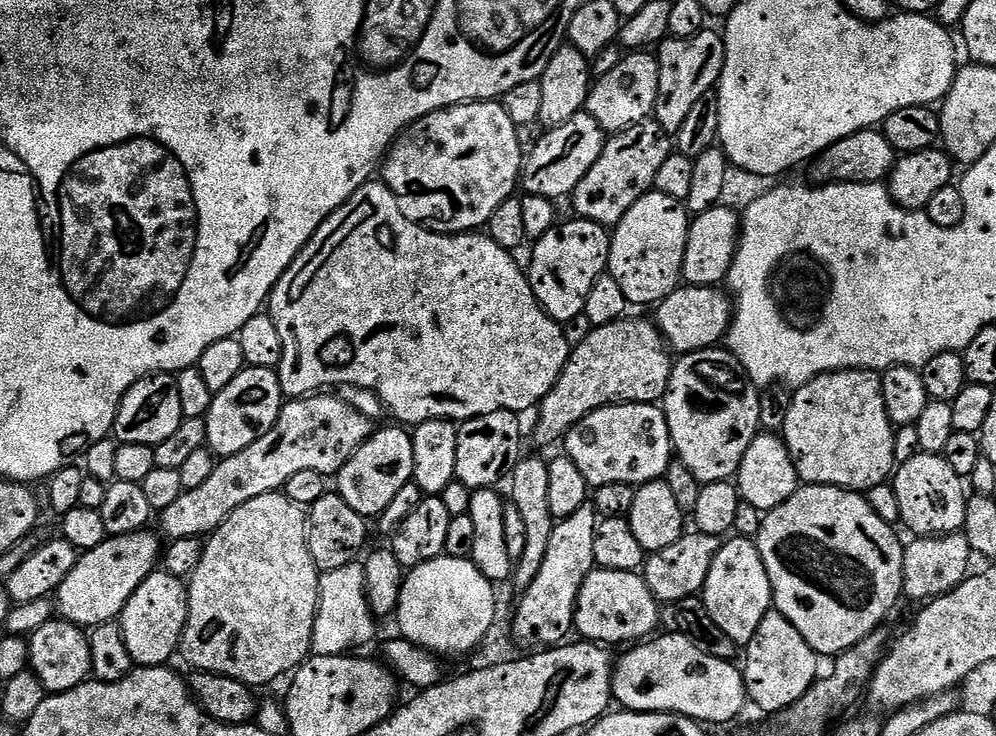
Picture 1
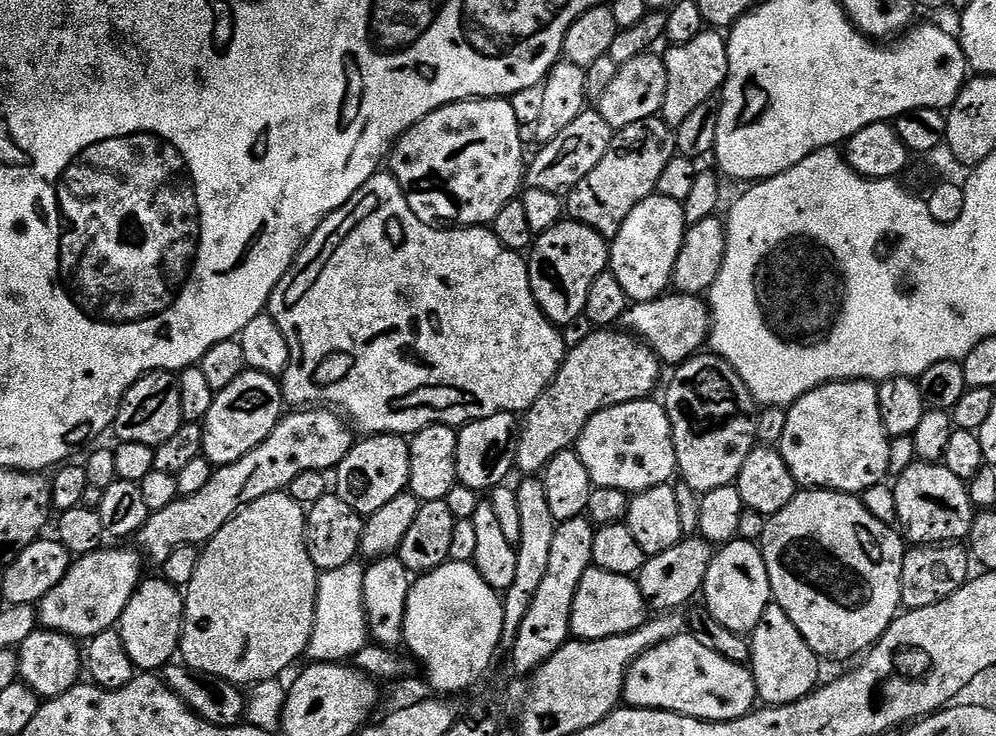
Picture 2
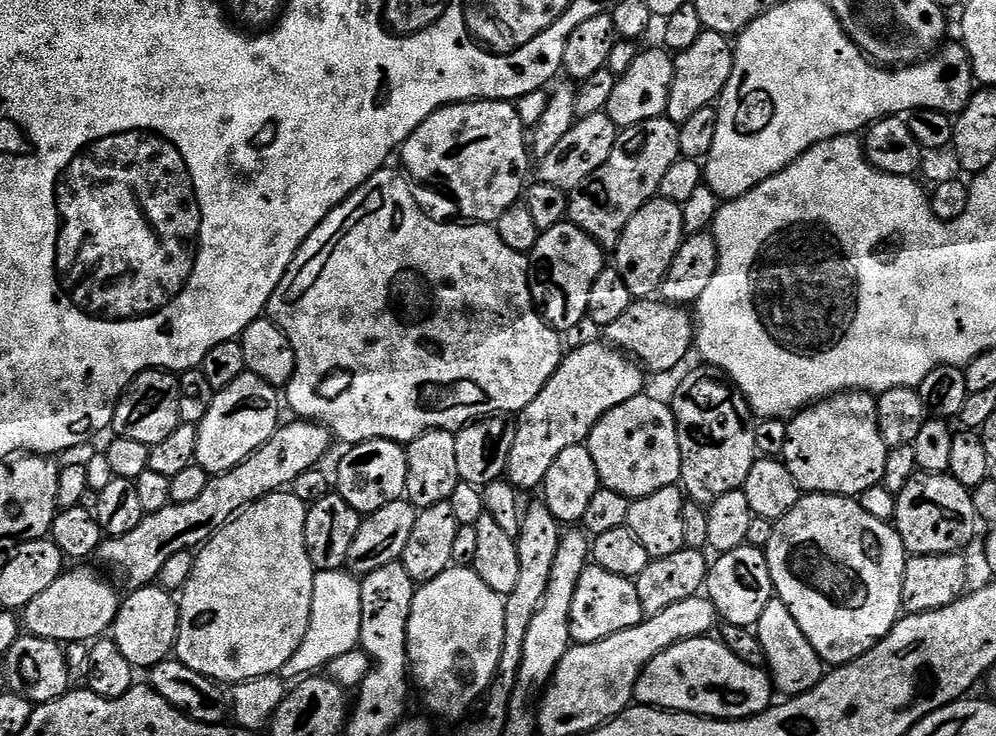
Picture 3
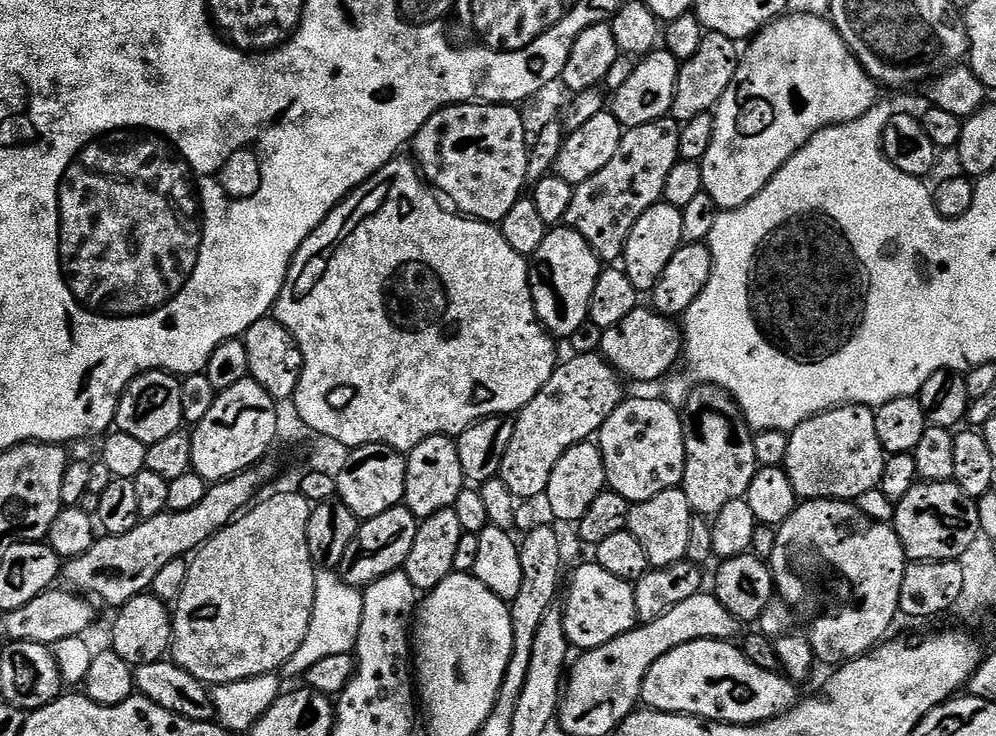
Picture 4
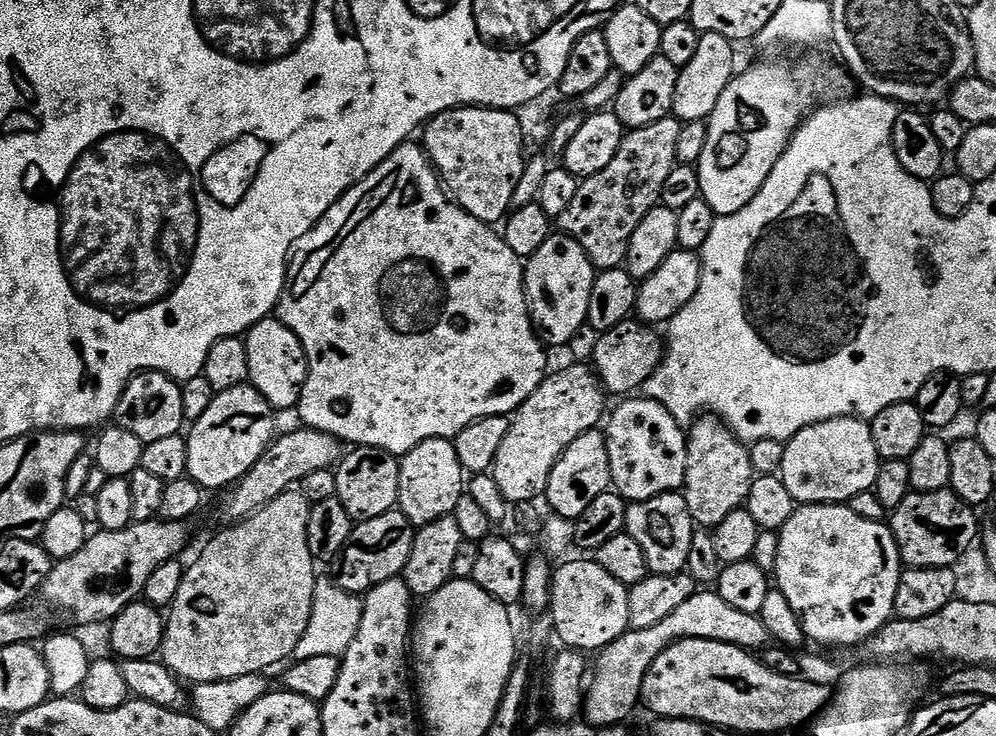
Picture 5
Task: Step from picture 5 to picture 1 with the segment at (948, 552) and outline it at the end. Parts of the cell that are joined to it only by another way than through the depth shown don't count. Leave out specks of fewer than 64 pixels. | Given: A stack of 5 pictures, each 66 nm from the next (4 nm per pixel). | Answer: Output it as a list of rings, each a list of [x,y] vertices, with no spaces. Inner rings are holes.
[[[917,452],[895,469],[890,485],[898,500],[899,523],[908,527],[913,537],[949,536],[950,533],[963,529],[968,505],[966,491],[964,492],[966,484],[961,476],[954,474],[950,462],[946,462],[943,455]]]

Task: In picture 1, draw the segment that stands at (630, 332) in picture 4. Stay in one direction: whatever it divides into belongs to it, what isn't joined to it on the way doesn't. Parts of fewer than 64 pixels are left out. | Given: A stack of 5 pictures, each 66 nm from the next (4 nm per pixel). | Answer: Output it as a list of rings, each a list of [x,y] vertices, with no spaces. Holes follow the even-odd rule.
[[[684,284],[655,305],[654,323],[664,337],[664,343],[673,353],[683,354],[715,348],[728,335],[734,311],[733,301],[727,291],[719,287],[700,288],[696,284]]]

